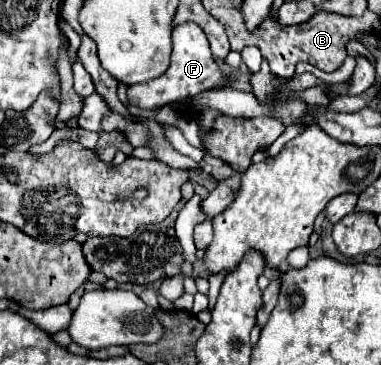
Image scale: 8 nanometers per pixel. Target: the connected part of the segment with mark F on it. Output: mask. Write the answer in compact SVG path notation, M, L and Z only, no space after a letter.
M183 23L181 27L173 29L173 53L171 53L169 69L153 81L131 85L127 89L127 99L129 99L129 105L137 107L137 109L159 109L163 105L191 99L205 89L221 87L221 79L223 79L223 75L217 69L215 59L211 57L211 47L209 47L207 35L195 23Z

